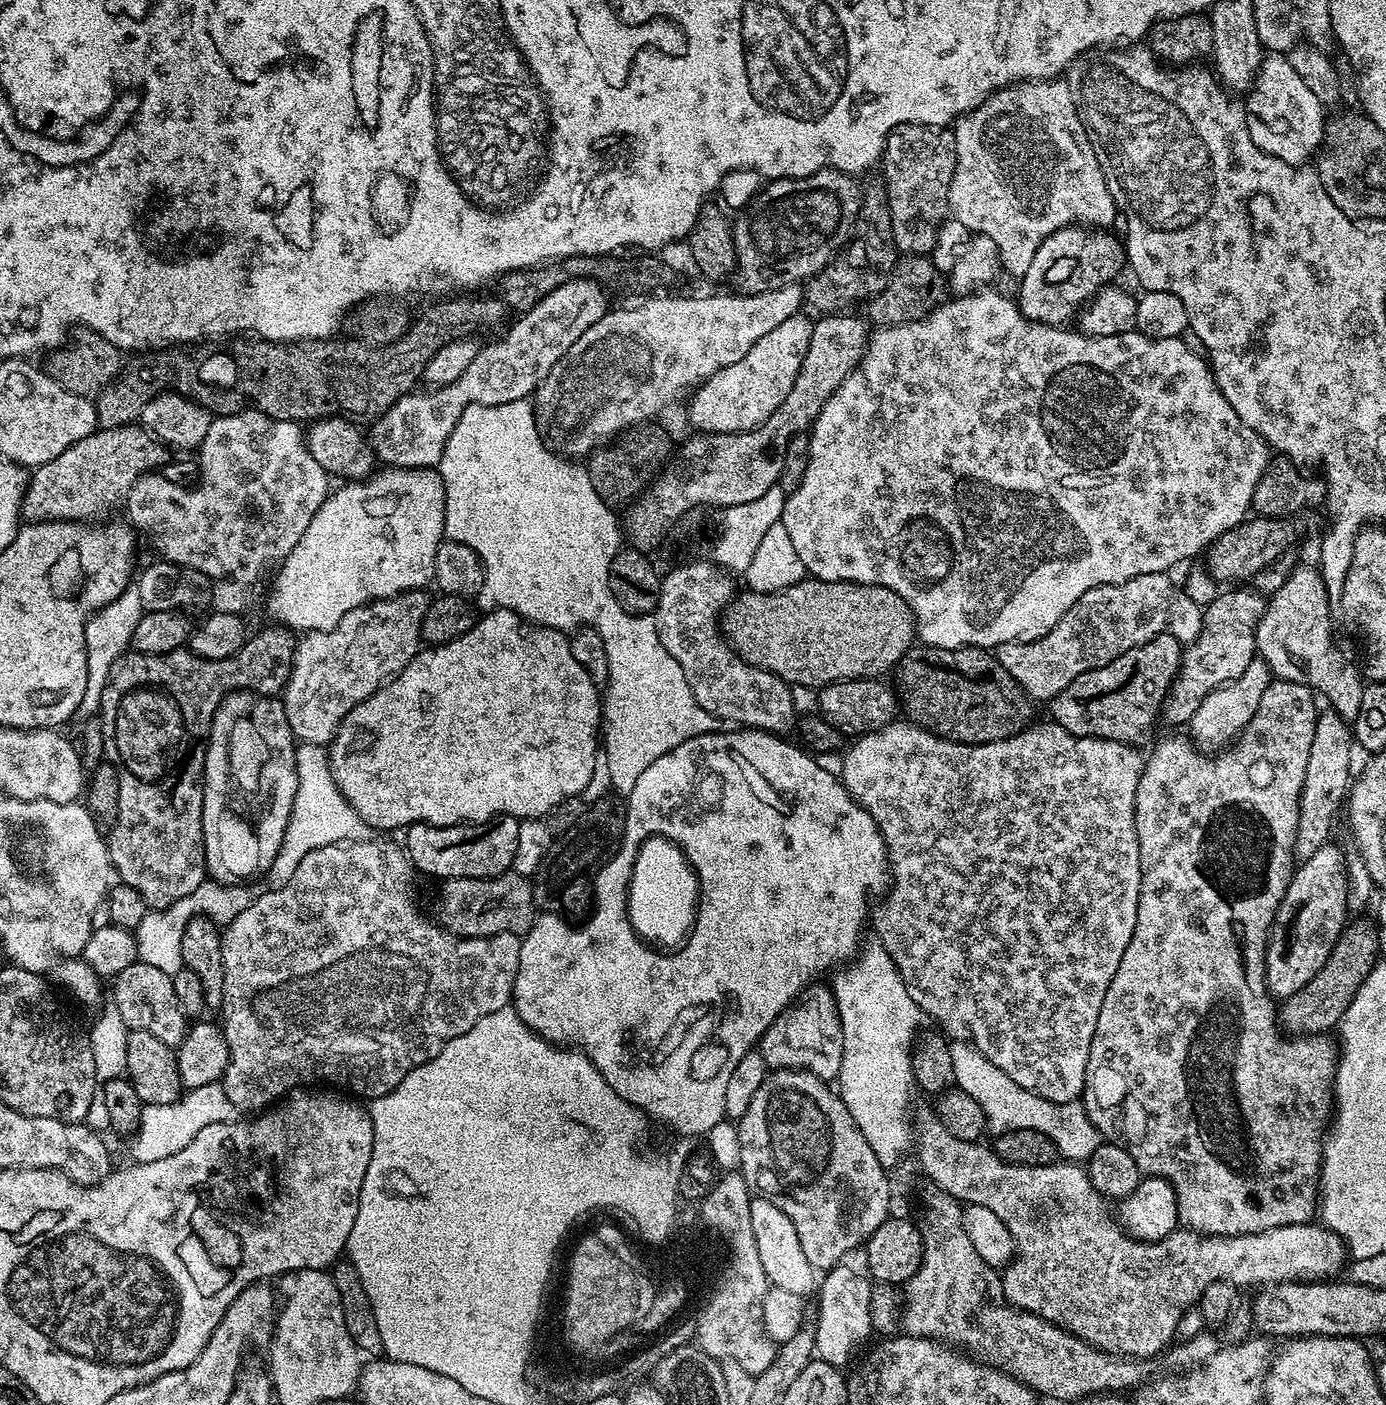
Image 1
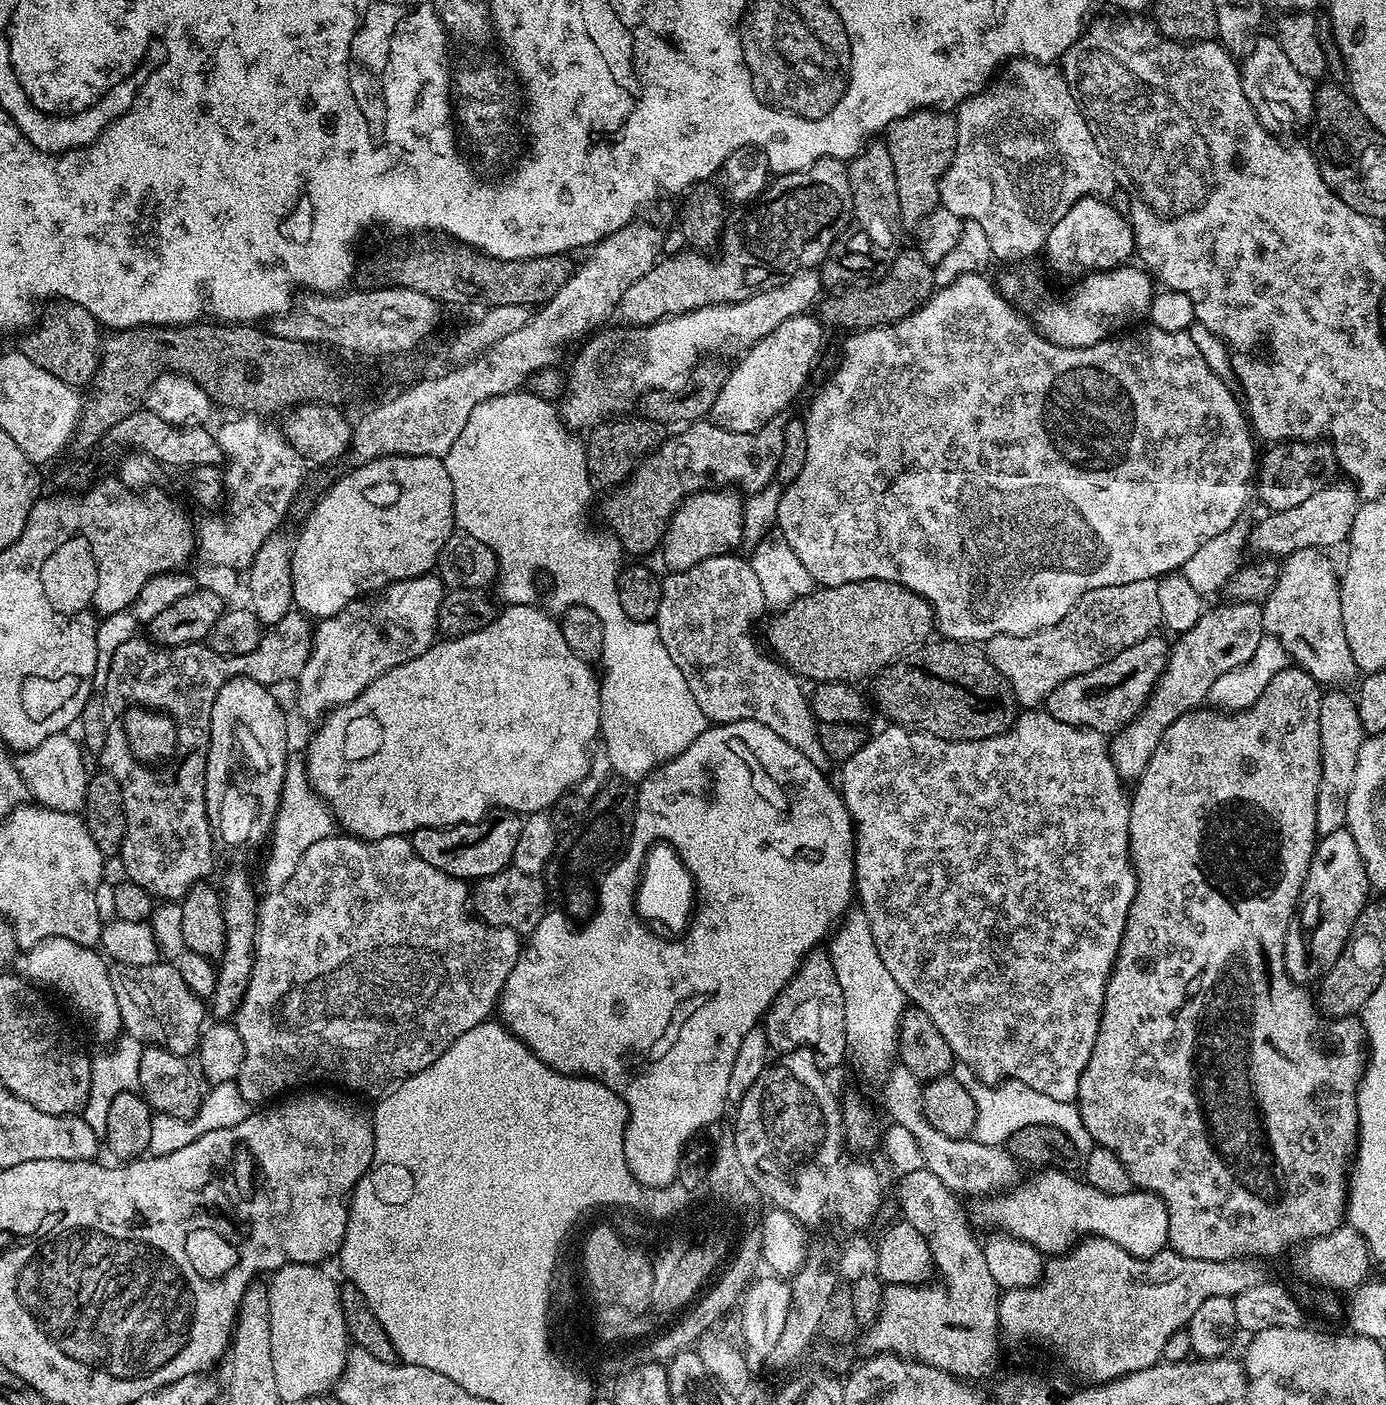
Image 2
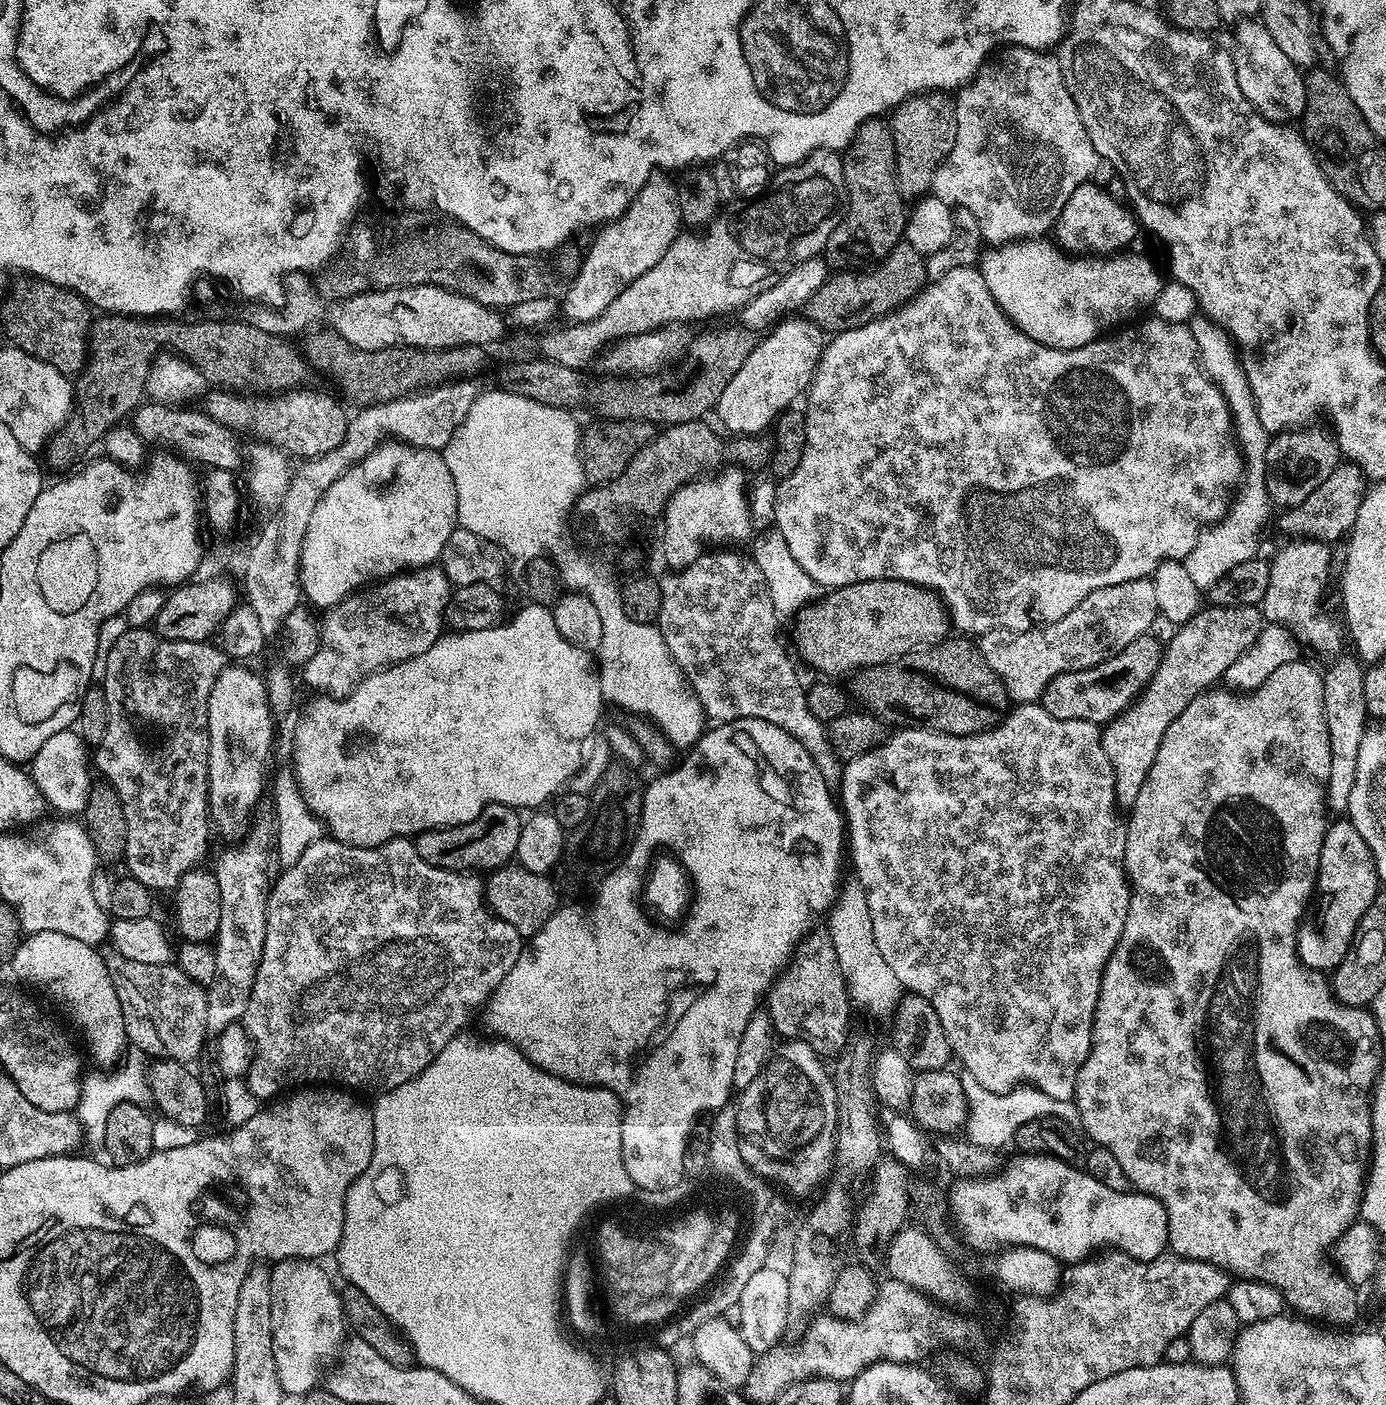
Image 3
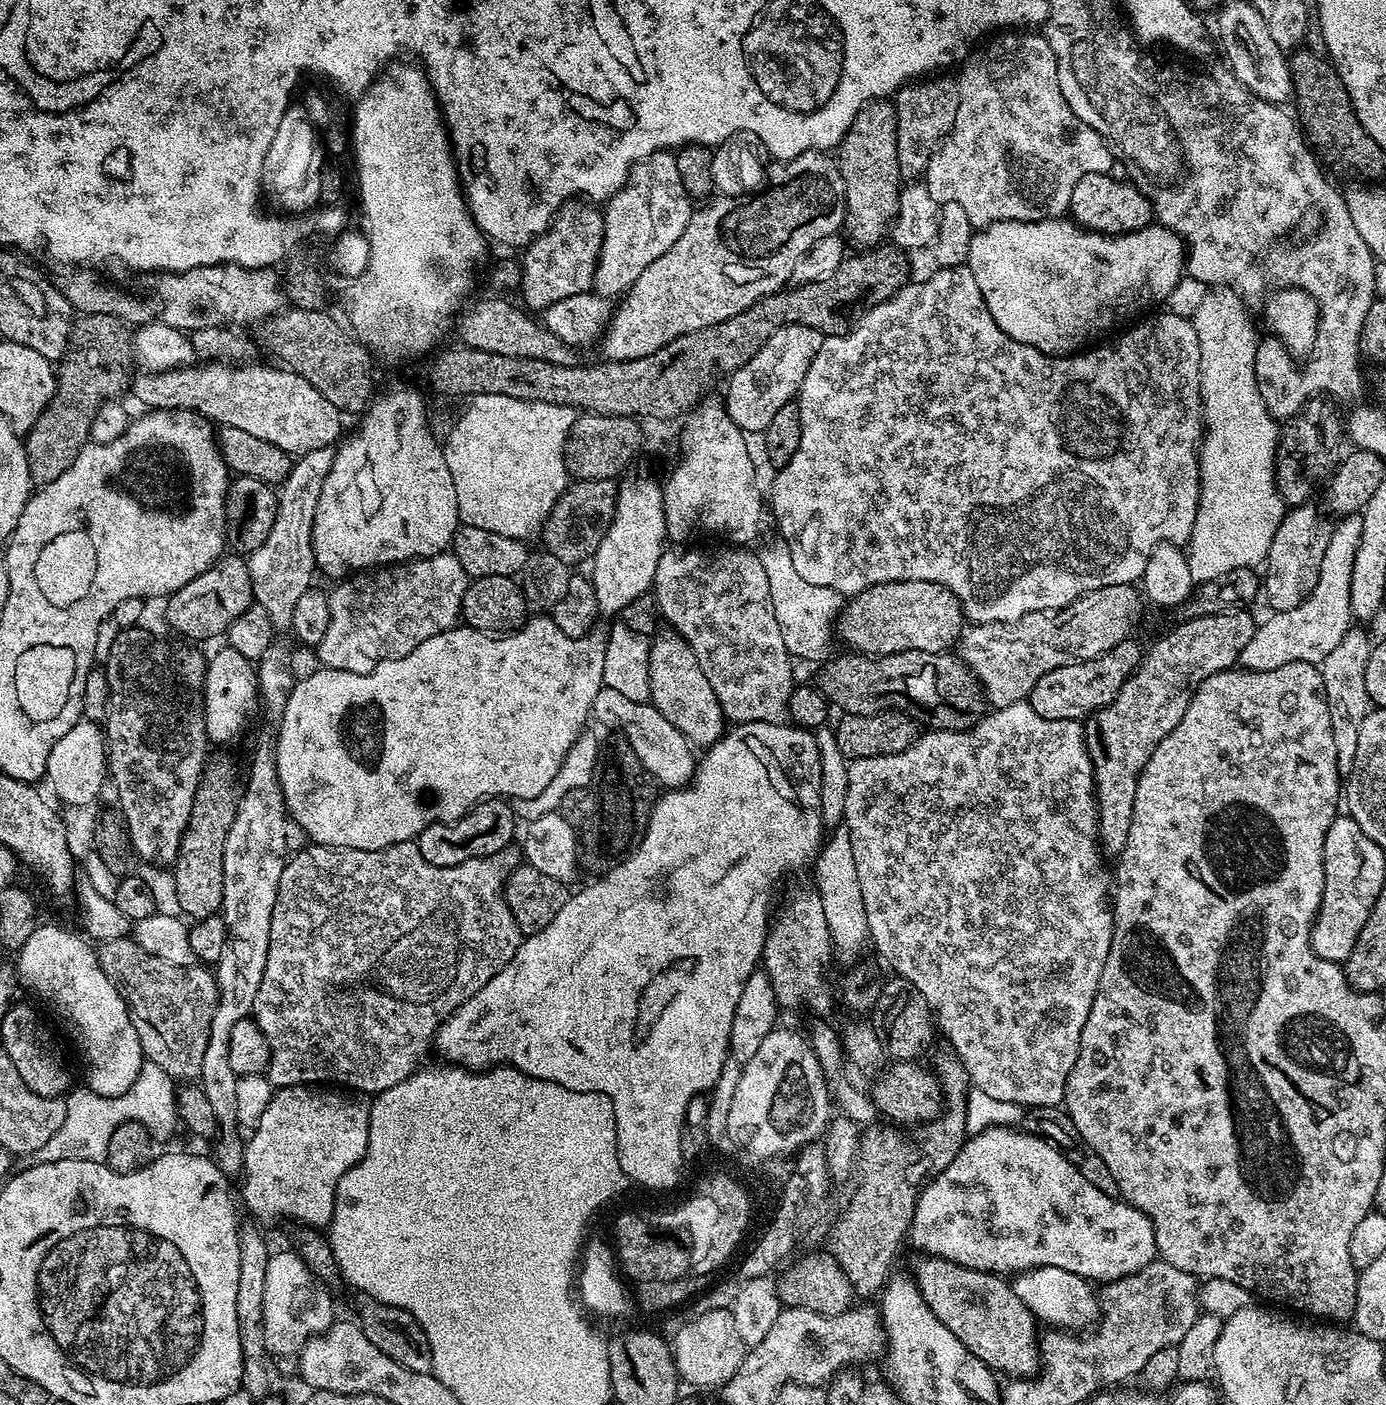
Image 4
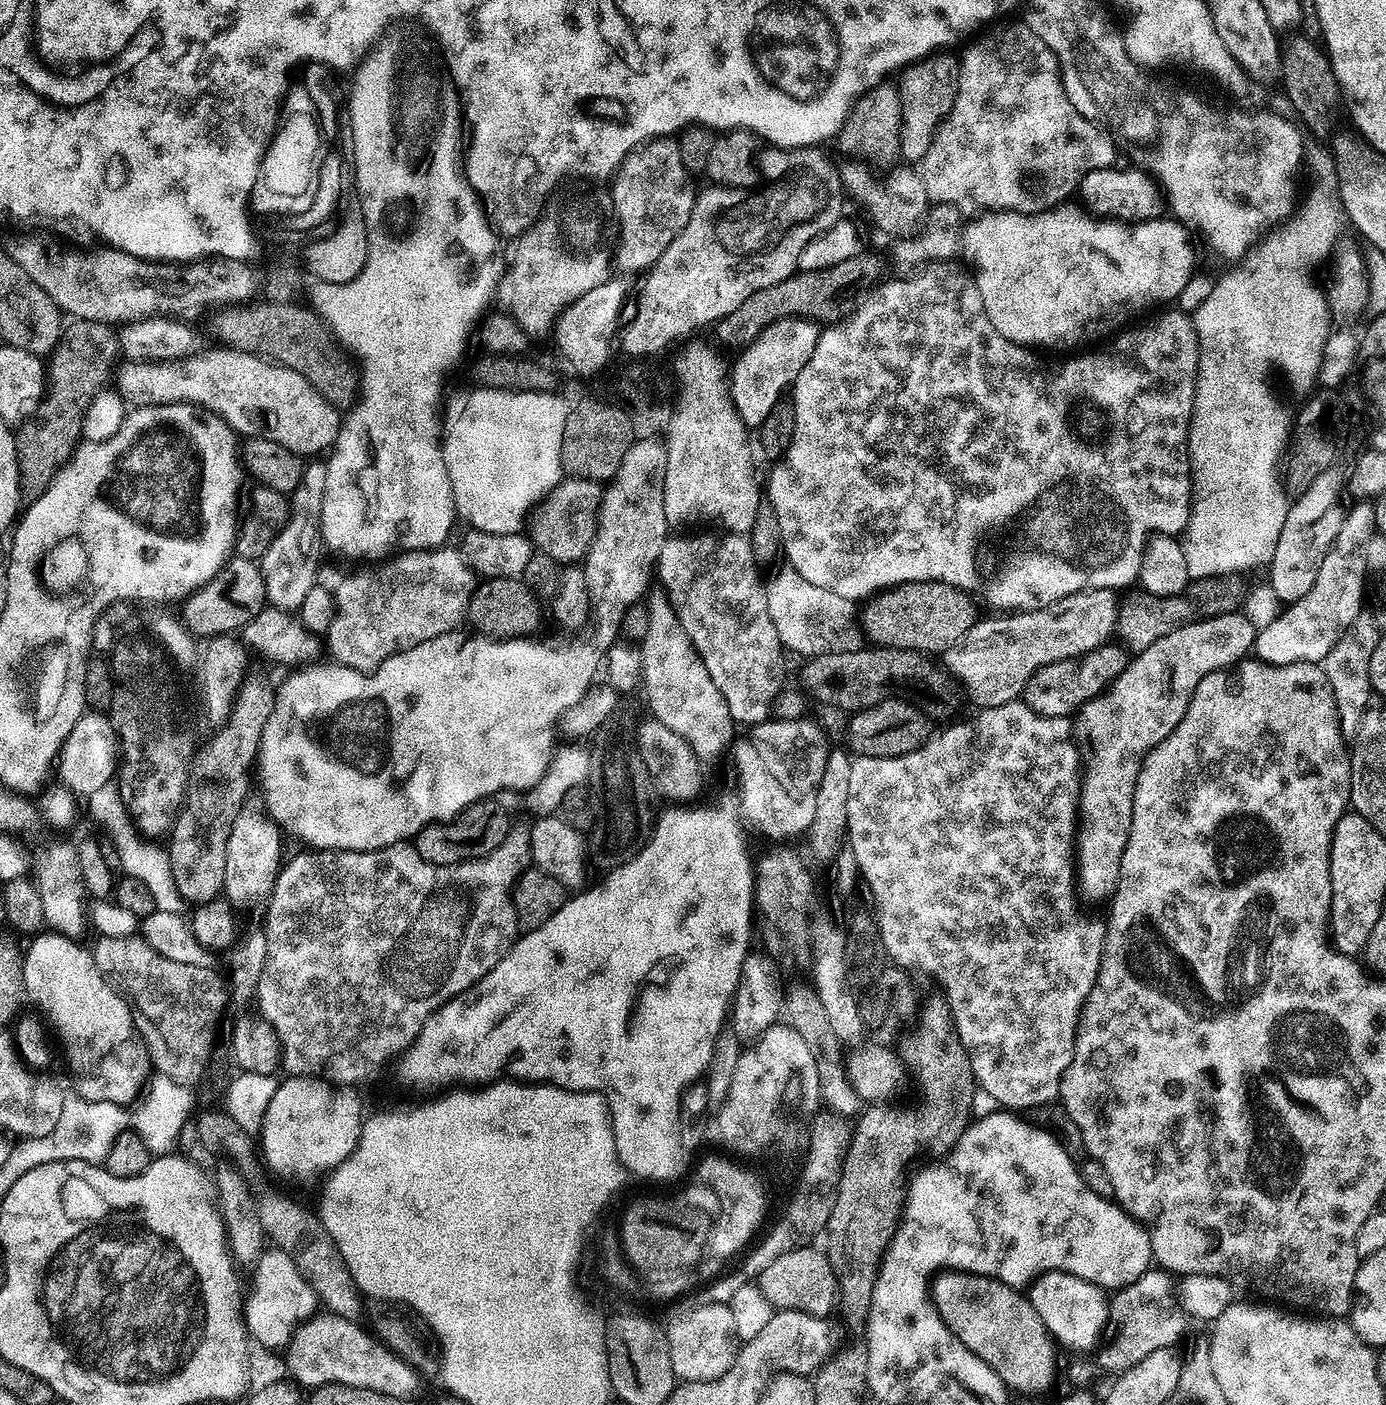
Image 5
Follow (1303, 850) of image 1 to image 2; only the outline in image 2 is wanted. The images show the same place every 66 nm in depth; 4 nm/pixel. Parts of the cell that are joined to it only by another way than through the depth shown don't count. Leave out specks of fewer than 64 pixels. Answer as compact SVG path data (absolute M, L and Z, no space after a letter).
M1332 690L1320 702L1320 785L1316 803L1316 830L1320 836L1345 827L1346 806L1350 786L1354 782L1354 766L1358 766L1358 750L1364 744L1366 733L1355 699L1344 690Z

